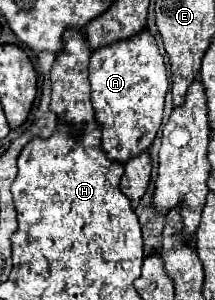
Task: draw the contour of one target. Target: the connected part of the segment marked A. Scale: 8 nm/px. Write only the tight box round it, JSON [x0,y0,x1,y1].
[90,28,170,162]

